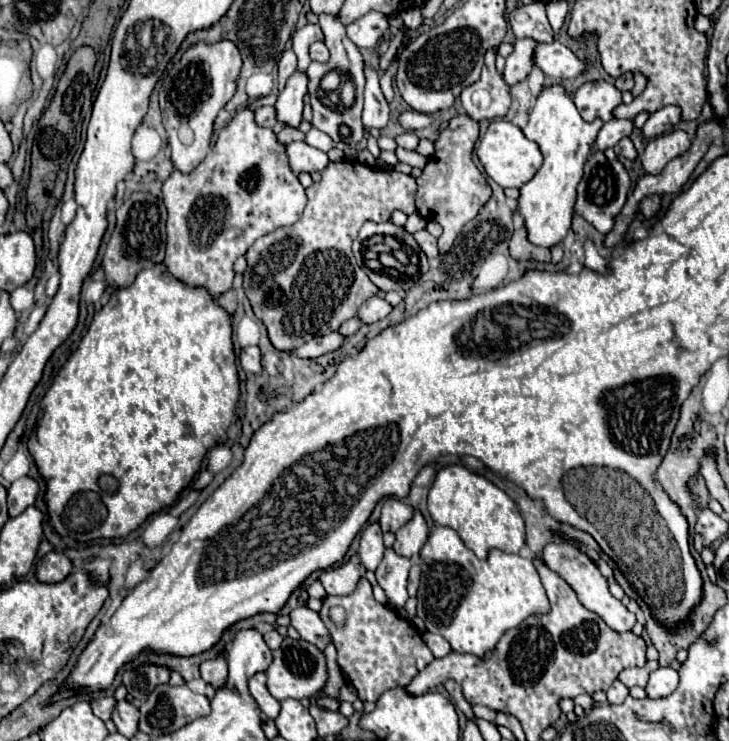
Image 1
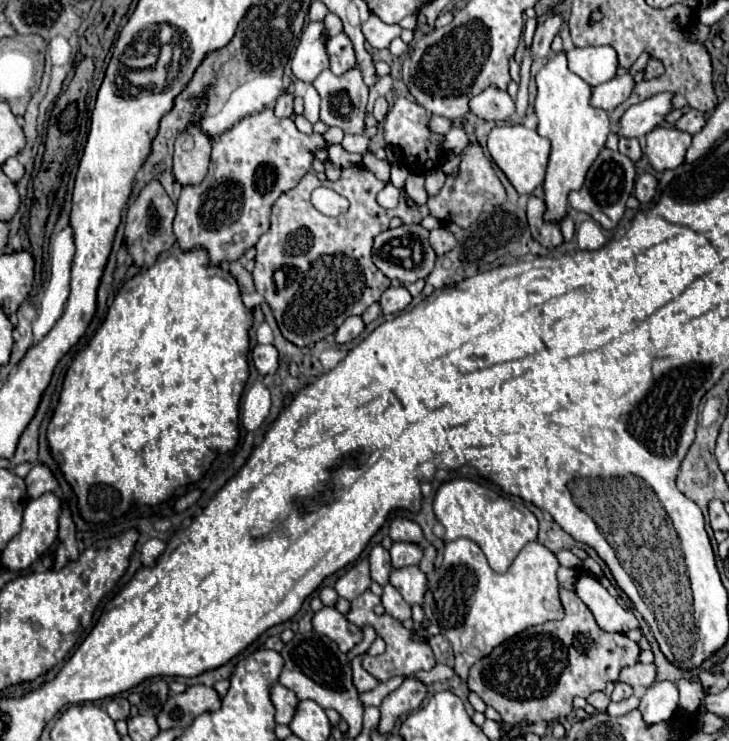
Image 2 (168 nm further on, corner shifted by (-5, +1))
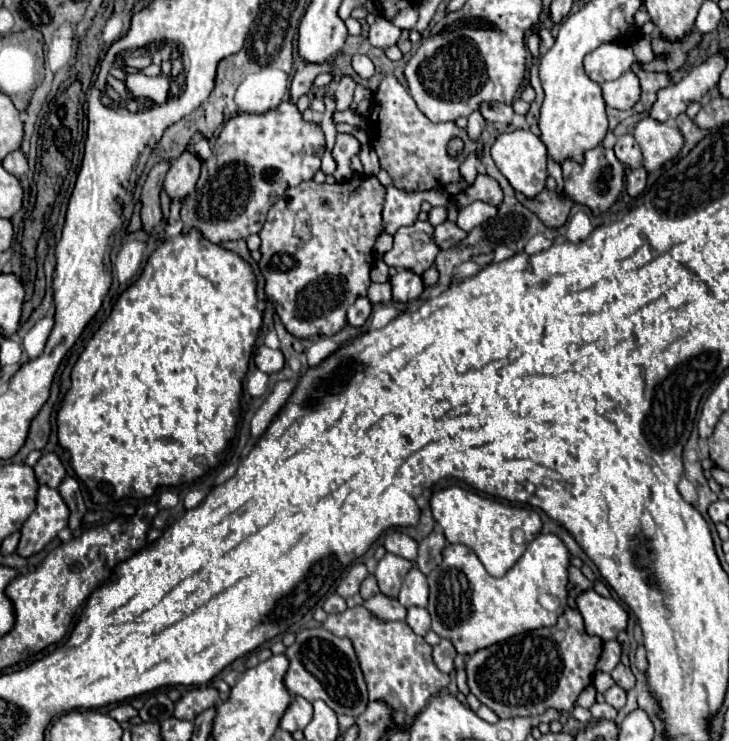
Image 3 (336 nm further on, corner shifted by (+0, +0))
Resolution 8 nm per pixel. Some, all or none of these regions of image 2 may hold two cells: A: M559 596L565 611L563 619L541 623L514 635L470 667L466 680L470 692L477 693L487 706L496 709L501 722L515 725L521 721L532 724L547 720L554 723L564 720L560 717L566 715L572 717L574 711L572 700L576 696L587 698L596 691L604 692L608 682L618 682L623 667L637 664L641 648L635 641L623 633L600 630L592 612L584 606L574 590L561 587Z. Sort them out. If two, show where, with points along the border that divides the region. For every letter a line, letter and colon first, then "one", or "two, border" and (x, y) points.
A: one

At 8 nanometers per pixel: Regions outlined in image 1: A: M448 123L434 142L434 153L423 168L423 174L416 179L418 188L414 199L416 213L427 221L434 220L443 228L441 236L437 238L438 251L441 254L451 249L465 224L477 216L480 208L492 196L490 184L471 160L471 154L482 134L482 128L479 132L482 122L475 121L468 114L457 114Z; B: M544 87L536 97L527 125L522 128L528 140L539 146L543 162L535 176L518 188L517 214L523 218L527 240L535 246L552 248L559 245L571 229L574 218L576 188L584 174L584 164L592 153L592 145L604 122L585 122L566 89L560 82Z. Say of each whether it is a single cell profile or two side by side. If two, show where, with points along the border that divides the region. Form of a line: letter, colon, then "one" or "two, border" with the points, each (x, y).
A: one
B: one

